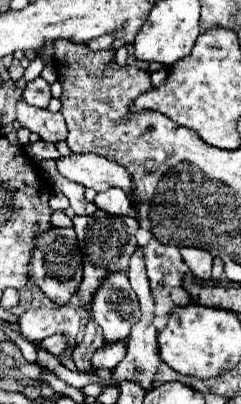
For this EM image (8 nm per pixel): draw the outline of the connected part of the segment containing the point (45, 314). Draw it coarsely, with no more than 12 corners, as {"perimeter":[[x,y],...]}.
{"perimeter":[[73,305],[29,309],[19,317],[21,335],[31,343],[53,334],[71,341],[79,333]]}

